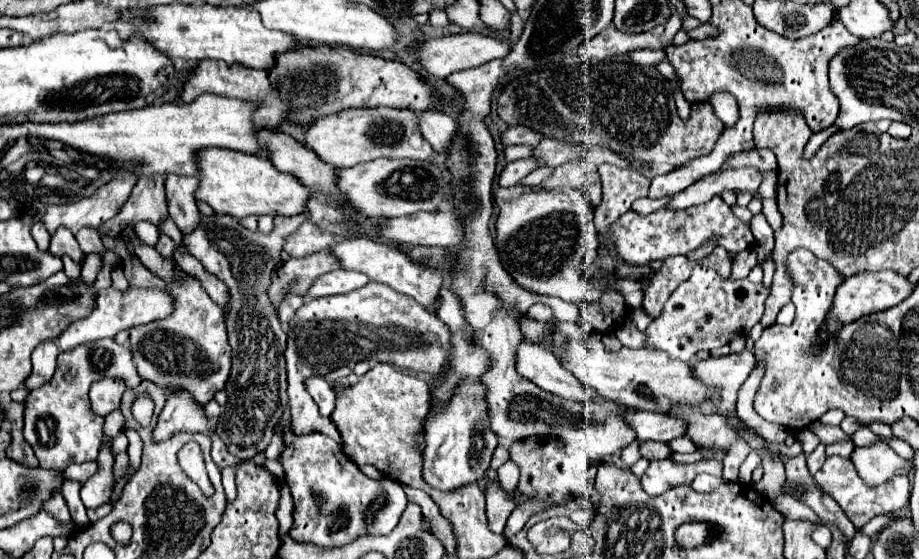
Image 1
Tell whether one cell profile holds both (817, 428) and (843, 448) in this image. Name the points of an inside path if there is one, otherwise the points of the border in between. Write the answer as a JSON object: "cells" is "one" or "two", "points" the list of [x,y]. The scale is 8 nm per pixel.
{"cells":"two","points":[[825,446],[831,445],[832,443],[837,443],[838,441],[850,440]]}

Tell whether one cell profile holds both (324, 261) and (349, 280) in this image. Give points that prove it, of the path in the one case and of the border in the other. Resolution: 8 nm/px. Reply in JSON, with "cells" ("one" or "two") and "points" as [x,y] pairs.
{"cells":"two","points":[[304,297],[308,289],[316,282],[316,279],[321,277],[321,274],[343,270]]}

